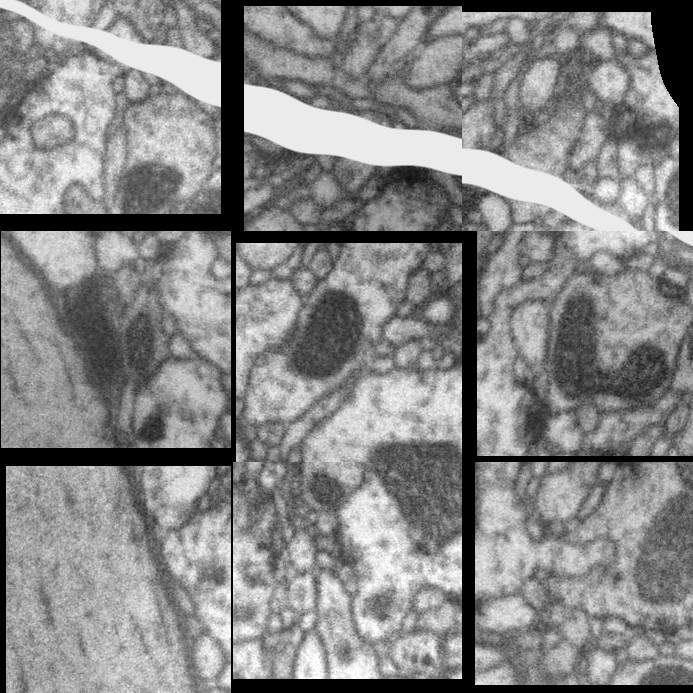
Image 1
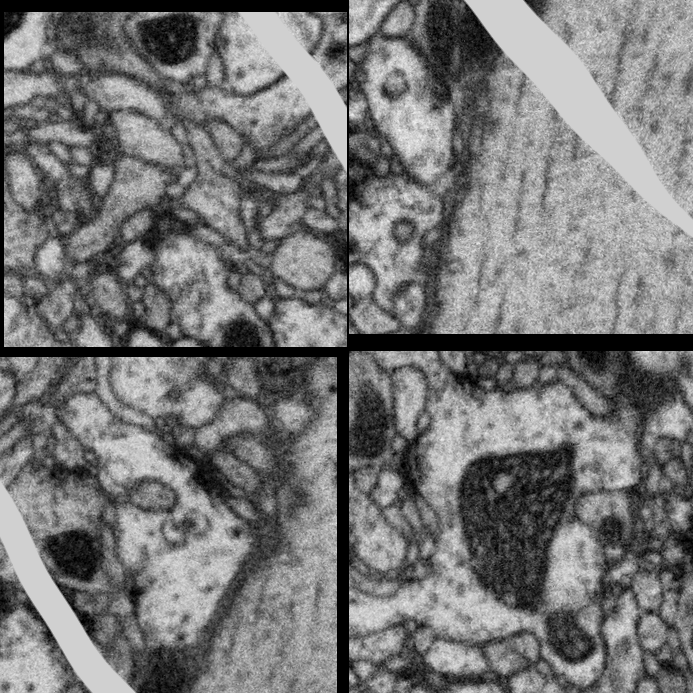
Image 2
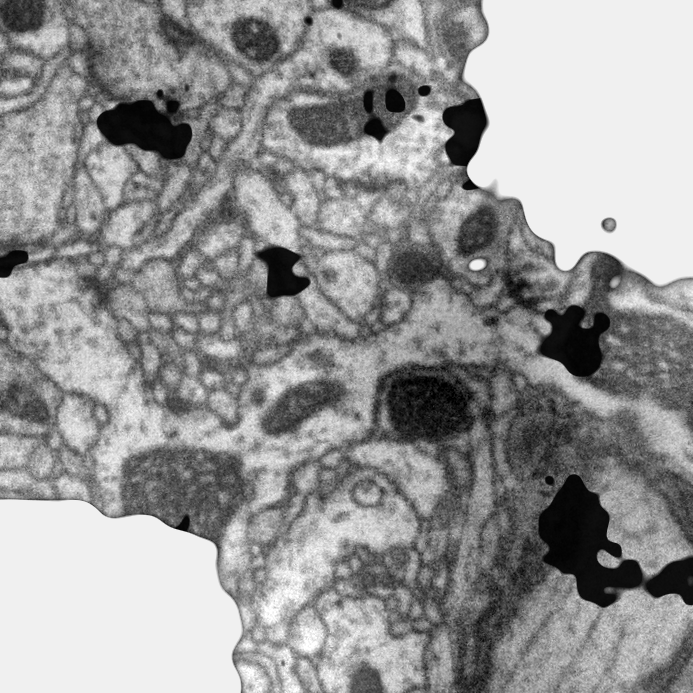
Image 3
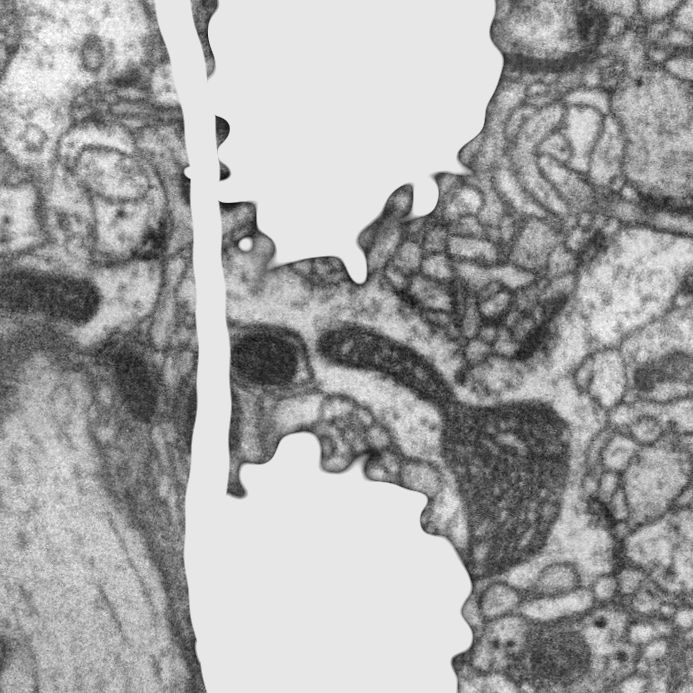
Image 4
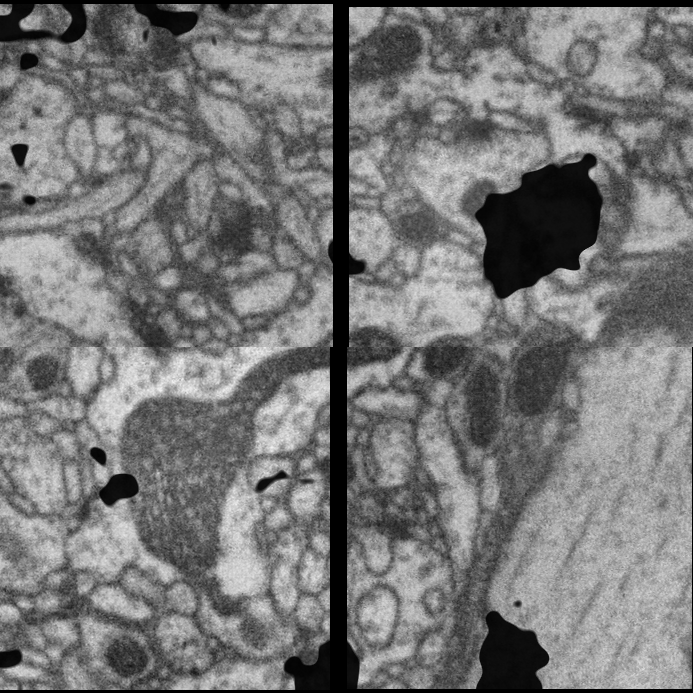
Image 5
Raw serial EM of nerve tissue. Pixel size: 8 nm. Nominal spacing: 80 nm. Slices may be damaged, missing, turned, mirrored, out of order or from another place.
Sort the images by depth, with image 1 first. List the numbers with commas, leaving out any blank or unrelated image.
1, 2, 5, 4, 3

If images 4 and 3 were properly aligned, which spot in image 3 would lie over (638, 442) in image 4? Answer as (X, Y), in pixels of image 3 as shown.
(49, 477)

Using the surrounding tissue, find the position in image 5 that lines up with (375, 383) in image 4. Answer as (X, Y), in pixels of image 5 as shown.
(320, 381)

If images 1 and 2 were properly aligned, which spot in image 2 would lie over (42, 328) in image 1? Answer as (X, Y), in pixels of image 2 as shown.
(204, 679)

